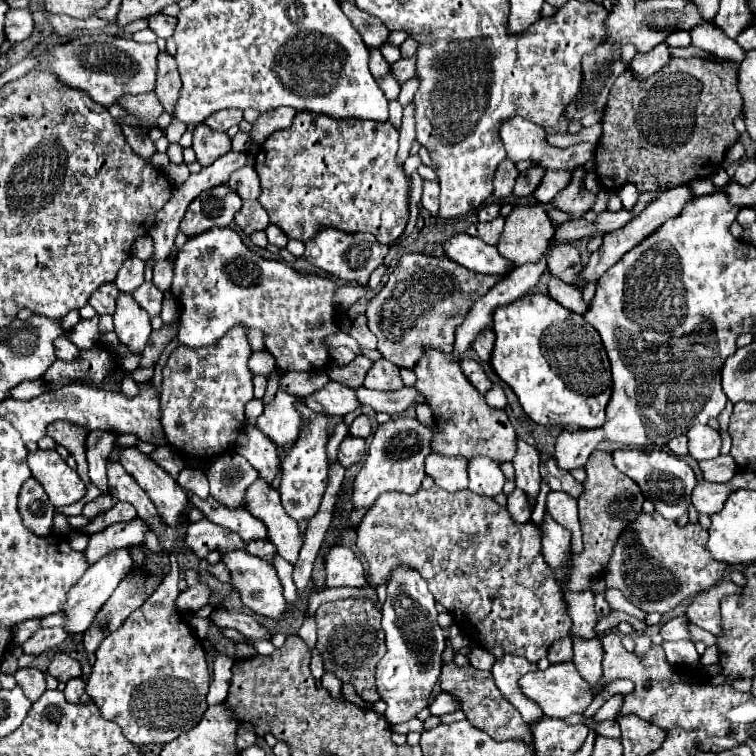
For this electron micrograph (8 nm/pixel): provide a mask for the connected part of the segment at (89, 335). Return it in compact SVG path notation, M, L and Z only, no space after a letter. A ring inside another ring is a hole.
M98 315L94 319L81 319L76 327L72 327L70 341L78 349L92 349L98 341Z

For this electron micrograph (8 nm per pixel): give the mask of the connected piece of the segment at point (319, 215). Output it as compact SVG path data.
M302 111L294 117L292 127L276 131L256 155L256 173L262 181L260 205L268 211L272 225L280 227L288 239L308 243L318 231L332 227L344 233L368 231L380 243L394 243L408 223L408 185L404 169L396 163L398 129L392 123L362 119L330 119Z

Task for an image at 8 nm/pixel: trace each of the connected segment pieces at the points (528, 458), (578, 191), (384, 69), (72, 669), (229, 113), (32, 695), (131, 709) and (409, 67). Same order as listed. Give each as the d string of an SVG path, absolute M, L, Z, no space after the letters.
M518 439L518 453L514 457L514 469L516 469L516 487L526 491L526 495L530 495L530 499L536 501L538 493L540 493L540 471L538 471L538 451L524 443L522 439Z
M582 167L574 169L574 177L572 177L570 185L552 199L552 205L558 207L560 211L564 211L566 215L570 215L572 219L580 219L586 211L592 209L592 205L596 201L594 193L582 189L584 175L586 175L586 171Z
M370 49L370 71L372 71L374 79L378 79L378 77L382 77L382 75L386 75L390 71L390 65L382 57L380 49Z
M56 651L56 657L48 665L48 675L52 675L58 683L66 683L66 681L70 681L74 677L80 677L82 669L80 669L78 661L74 661L72 657L68 657L62 651Z
M226 109L226 111L216 111L206 119L206 125L214 131L228 131L232 125L238 125L242 121L242 111L238 109Z
M34 667L18 669L14 677L16 677L16 681L18 681L18 687L24 691L24 695L26 695L32 703L46 691L44 673L38 671L38 669L34 669Z
M188 499L184 519L176 528L175 548L170 553L170 575L142 607L128 615L126 623L118 631L102 641L96 651L96 663L86 681L88 697L106 719L122 727L126 739L134 745L166 745L180 733L192 729L208 707L206 693L210 685L210 671L206 651L174 607L180 593L177 555L189 525L187 515L193 508Z
M410 57L410 59L400 59L400 61L392 67L392 71L394 71L394 75L400 79L400 83L408 81L408 79L416 73L416 71L414 71L414 63L416 63L416 59Z

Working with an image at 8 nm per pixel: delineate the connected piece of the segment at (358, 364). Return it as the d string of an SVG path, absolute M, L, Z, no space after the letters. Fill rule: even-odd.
M358 355L346 367L330 367L330 379L338 381L351 389L363 386L367 371L372 367L373 361L364 355Z

